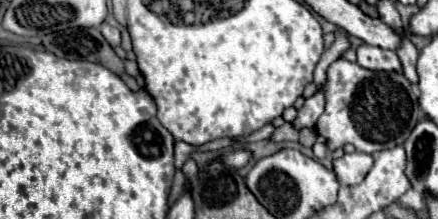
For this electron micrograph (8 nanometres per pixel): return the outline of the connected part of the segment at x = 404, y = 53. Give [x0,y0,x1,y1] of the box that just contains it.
[397,39,419,83]

